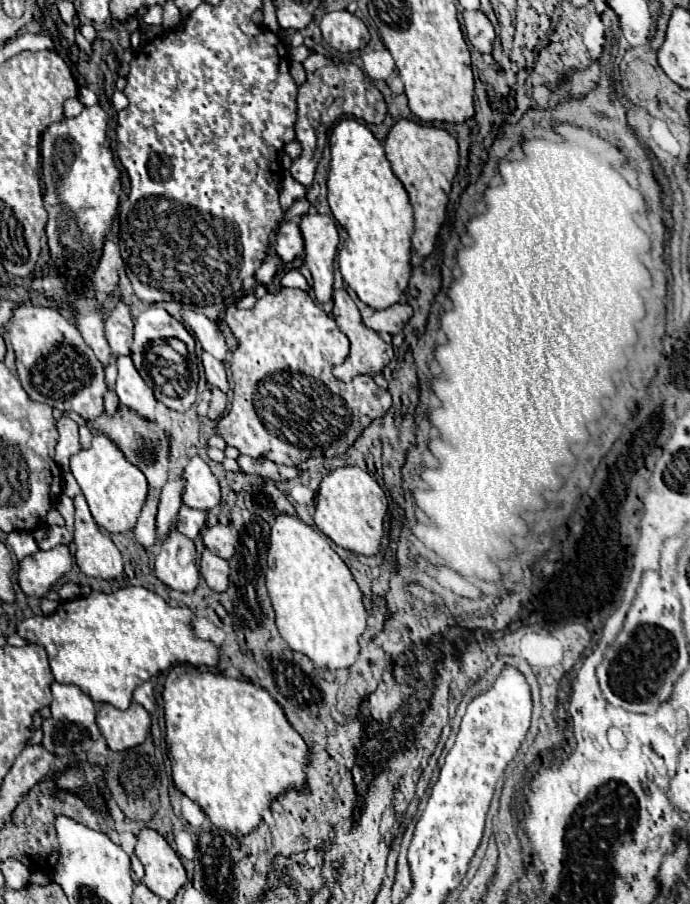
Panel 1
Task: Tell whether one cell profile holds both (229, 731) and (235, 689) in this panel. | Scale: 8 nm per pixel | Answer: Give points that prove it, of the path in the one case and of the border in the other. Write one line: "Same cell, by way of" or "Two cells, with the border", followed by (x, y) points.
Same cell, by way of (226, 719), (223, 700)

